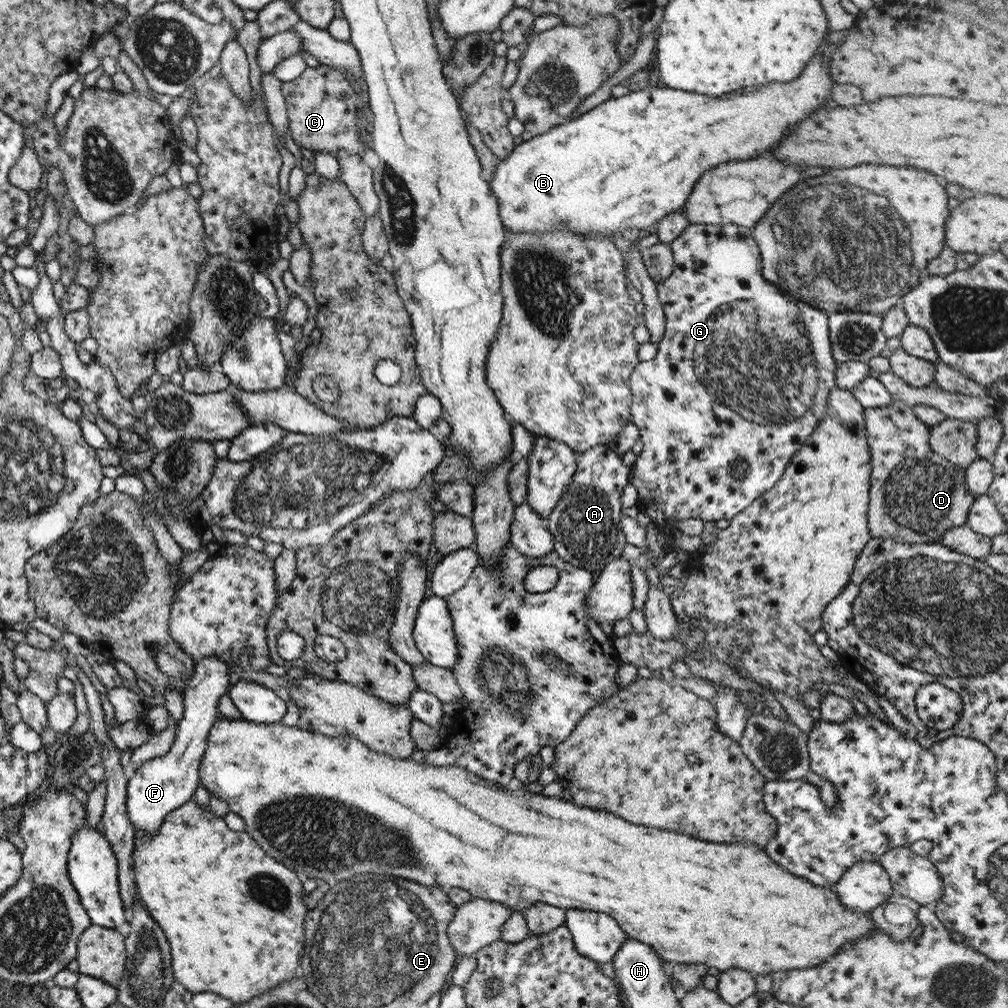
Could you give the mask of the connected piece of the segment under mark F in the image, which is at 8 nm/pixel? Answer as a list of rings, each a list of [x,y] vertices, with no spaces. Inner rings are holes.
[[[215,655],[201,657],[194,664],[193,675],[191,674],[182,695],[183,714],[181,715],[181,720],[176,723],[174,740],[169,751],[165,756],[143,762],[135,770],[133,777],[127,780],[125,810],[127,820],[132,825],[134,832],[139,829],[143,834],[156,833],[169,812],[179,808],[179,806],[183,806],[192,798],[193,792],[198,787],[197,767],[199,767],[201,755],[203,755],[205,745],[207,745],[207,733],[216,718],[216,705],[220,700],[220,696],[225,695],[230,686],[228,675],[230,665],[226,660]]]

